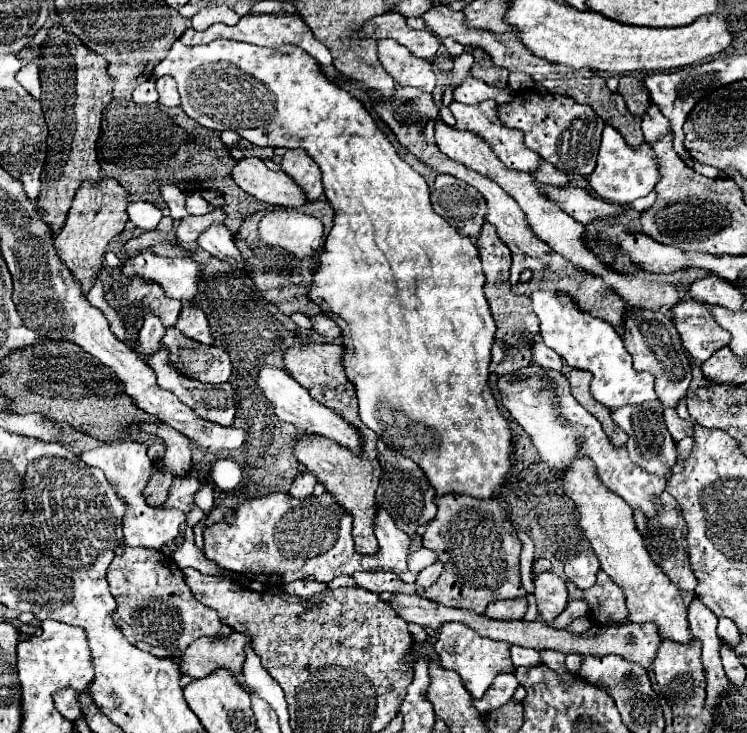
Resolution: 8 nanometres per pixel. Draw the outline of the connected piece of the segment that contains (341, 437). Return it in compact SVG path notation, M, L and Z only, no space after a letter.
M264 366L256 378L256 386L260 388L260 392L272 402L274 412L278 412L280 420L286 420L290 424L294 424L298 430L302 432L312 432L312 434L322 434L342 446L348 446L352 450L360 450L360 436L356 432L354 426L350 426L348 422L344 422L344 418L340 418L336 412L332 412L330 408L322 406L320 402L316 402L312 396L308 396L308 392L296 382L292 380L292 376L288 376L284 370L280 368L272 368L272 366Z

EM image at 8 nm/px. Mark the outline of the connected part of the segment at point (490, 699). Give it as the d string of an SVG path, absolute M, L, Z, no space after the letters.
M504 674L504 678L496 678L492 682L492 686L486 690L482 700L474 700L474 708L478 708L480 714L486 714L490 710L496 710L500 706L504 706L516 692L518 688L518 680L514 674Z

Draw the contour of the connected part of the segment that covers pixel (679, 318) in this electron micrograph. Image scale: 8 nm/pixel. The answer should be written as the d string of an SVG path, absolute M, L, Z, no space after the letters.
M682 300L672 308L672 322L684 350L698 362L708 360L716 350L730 344L728 332L716 324L712 312L694 300Z

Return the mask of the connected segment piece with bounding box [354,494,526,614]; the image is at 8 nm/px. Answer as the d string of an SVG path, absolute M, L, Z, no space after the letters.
M444 494L436 496L436 508L438 514L428 522L422 536L424 548L438 552L438 562L444 564L442 574L432 586L422 588L418 584L406 584L394 572L386 570L356 572L356 584L376 594L418 594L446 606L470 608L478 614L484 614L490 602L526 596L526 590L520 582L522 542L516 536L506 510L502 510L496 502L496 496L480 500L464 494Z

